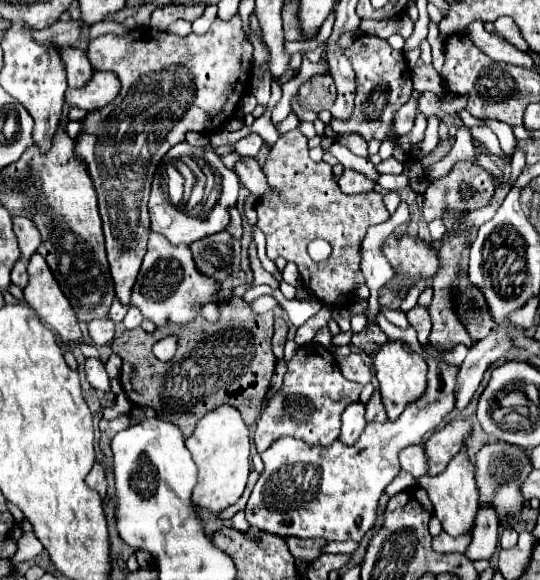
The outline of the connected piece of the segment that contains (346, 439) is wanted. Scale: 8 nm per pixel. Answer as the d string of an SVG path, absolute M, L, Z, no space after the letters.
M361 402L345 408L345 412L341 416L341 432L339 432L339 440L345 446L353 446L357 442L357 438L361 436L363 428L365 428L363 414L365 414L365 406Z

